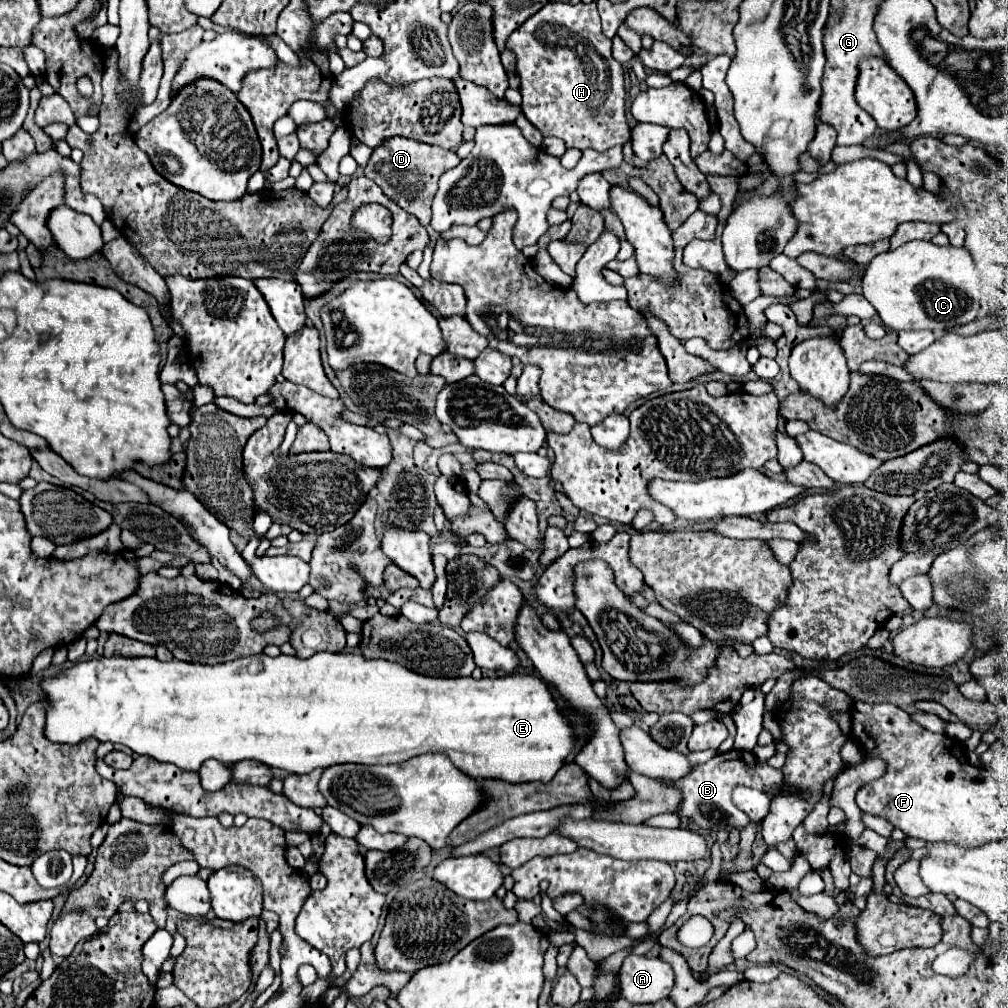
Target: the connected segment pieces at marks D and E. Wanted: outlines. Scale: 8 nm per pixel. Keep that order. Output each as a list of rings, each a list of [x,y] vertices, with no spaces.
[[[393,137],[385,145],[381,145],[381,149],[373,151],[371,161],[363,171],[365,171],[365,177],[373,179],[393,203],[401,205],[401,209],[415,215],[419,223],[427,227],[431,221],[431,201],[437,193],[439,177],[445,171],[457,167],[459,161],[461,159],[455,151],[447,151],[435,145],[425,145],[413,139],[405,139],[405,137],[403,139]]]
[[[265,653],[245,657],[241,661],[229,661],[221,665],[195,665],[195,663],[185,663],[179,659],[173,661],[159,661],[155,657],[123,657],[123,655],[113,655],[113,657],[99,657],[99,659],[87,659],[79,661],[71,669],[59,673],[53,679],[45,679],[41,683],[41,691],[47,697],[47,707],[45,707],[45,737],[53,743],[69,743],[69,745],[79,745],[81,741],[87,739],[97,739],[99,743],[123,743],[137,755],[147,755],[159,763],[173,763],[183,771],[199,771],[201,763],[207,759],[217,759],[225,765],[233,765],[245,759],[265,763],[269,767],[285,769],[287,773],[311,773],[313,769],[327,769],[331,765],[339,763],[361,763],[361,765],[391,765],[391,763],[403,763],[409,761],[415,755],[423,753],[445,753],[463,773],[467,773],[473,779],[499,779],[507,783],[529,783],[529,781],[539,781],[539,783],[549,783],[555,773],[561,769],[569,753],[573,751],[575,739],[573,739],[573,729],[563,715],[563,709],[557,703],[557,697],[553,695],[549,683],[545,683],[537,675],[523,675],[523,673],[509,673],[501,677],[455,677],[455,679],[445,679],[445,677],[425,677],[417,675],[403,665],[385,661],[385,659],[365,659],[355,653],[317,653],[309,659],[299,659],[299,657],[289,657],[289,655],[279,655],[279,657],[267,657]]]

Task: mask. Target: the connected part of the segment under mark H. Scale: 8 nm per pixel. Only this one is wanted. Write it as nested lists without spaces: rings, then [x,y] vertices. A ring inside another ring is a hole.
[[[549,3],[507,39],[507,49],[515,53],[515,69],[521,79],[523,115],[543,133],[559,137],[567,147],[597,149],[597,143],[627,143],[631,127],[625,115],[625,71],[611,55],[611,41],[601,33],[601,19],[595,3]]]

